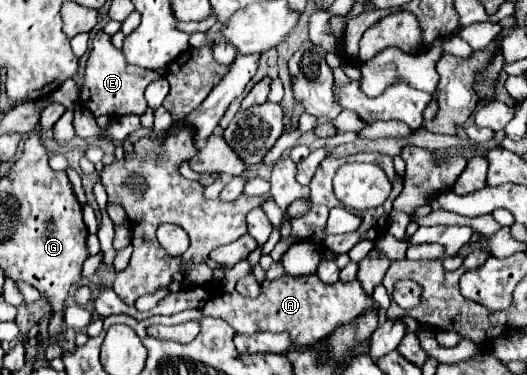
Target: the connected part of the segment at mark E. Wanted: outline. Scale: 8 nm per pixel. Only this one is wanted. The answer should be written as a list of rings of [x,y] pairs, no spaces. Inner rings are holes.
[[[99,30],[93,38],[93,48],[91,48],[89,60],[85,64],[85,80],[79,88],[79,104],[83,108],[87,108],[95,118],[99,118],[103,114],[107,114],[111,118],[119,118],[125,114],[141,116],[147,108],[147,100],[143,96],[145,88],[147,88],[147,84],[151,84],[157,78],[161,78],[161,76],[155,70],[137,68],[133,64],[127,64],[123,52],[111,44],[111,36],[105,34],[103,30]]]

